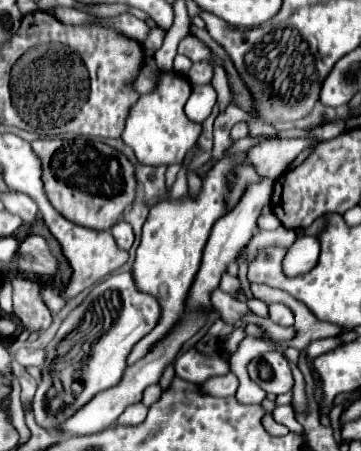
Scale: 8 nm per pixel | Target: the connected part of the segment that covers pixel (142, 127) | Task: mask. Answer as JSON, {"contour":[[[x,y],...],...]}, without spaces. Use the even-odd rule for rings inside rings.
{"contour":[[[162,74],[160,84],[152,94],[142,96],[130,110],[122,140],[130,146],[140,164],[160,166],[160,164],[180,164],[186,152],[196,144],[202,126],[192,122],[184,114],[184,104],[190,96],[190,82],[180,74]]]}

